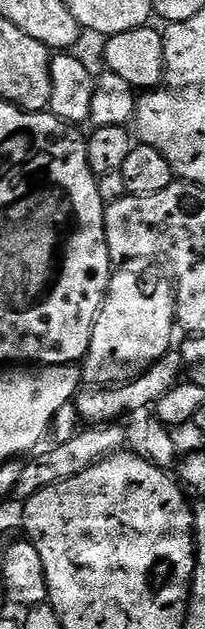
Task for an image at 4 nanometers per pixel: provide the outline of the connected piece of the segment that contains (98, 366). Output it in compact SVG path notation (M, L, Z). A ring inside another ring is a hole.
M116 270L111 276L111 284L97 321L93 325L93 337L89 341L87 356L81 361L83 383L96 387L109 387L126 383L135 378L141 369L159 362L162 355L172 350L171 338L177 332L175 317L175 293L170 282L151 283L144 291L139 291L139 279L127 271Z

